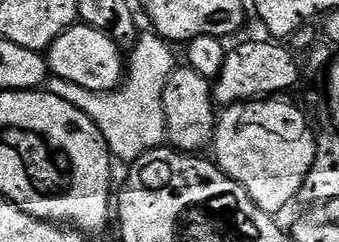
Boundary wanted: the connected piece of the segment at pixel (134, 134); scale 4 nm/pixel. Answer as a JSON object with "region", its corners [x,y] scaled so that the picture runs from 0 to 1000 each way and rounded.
{"region":[[[451,132],[410,136],[389,202],[378,223],[378,285],[369,293],[360,326],[360,351],[336,372],[310,372],[307,380],[271,380],[260,364],[236,364],[236,347],[212,347],[186,322],[150,318],[142,339],[145,384],[177,397],[177,413],[201,413],[236,463],[248,463],[283,512],[283,529],[307,562],[313,607],[322,612],[327,640],[348,653],[363,678],[381,678],[401,665],[413,645],[425,645],[442,616],[463,616],[490,587],[490,483],[484,479],[484,347],[496,347],[496,314],[519,281],[513,223],[504,178],[472,145]]]}

